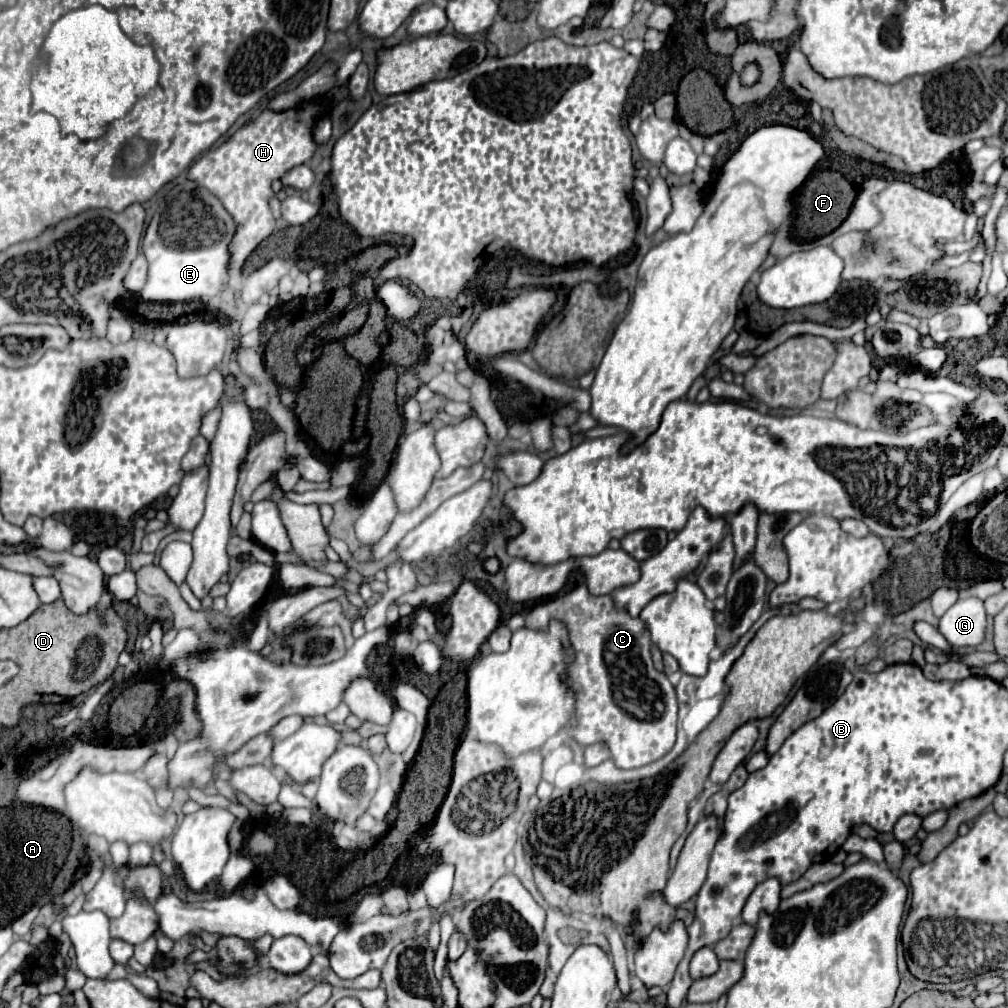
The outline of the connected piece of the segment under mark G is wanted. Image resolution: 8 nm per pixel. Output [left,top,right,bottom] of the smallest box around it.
[939,598,987,646]

